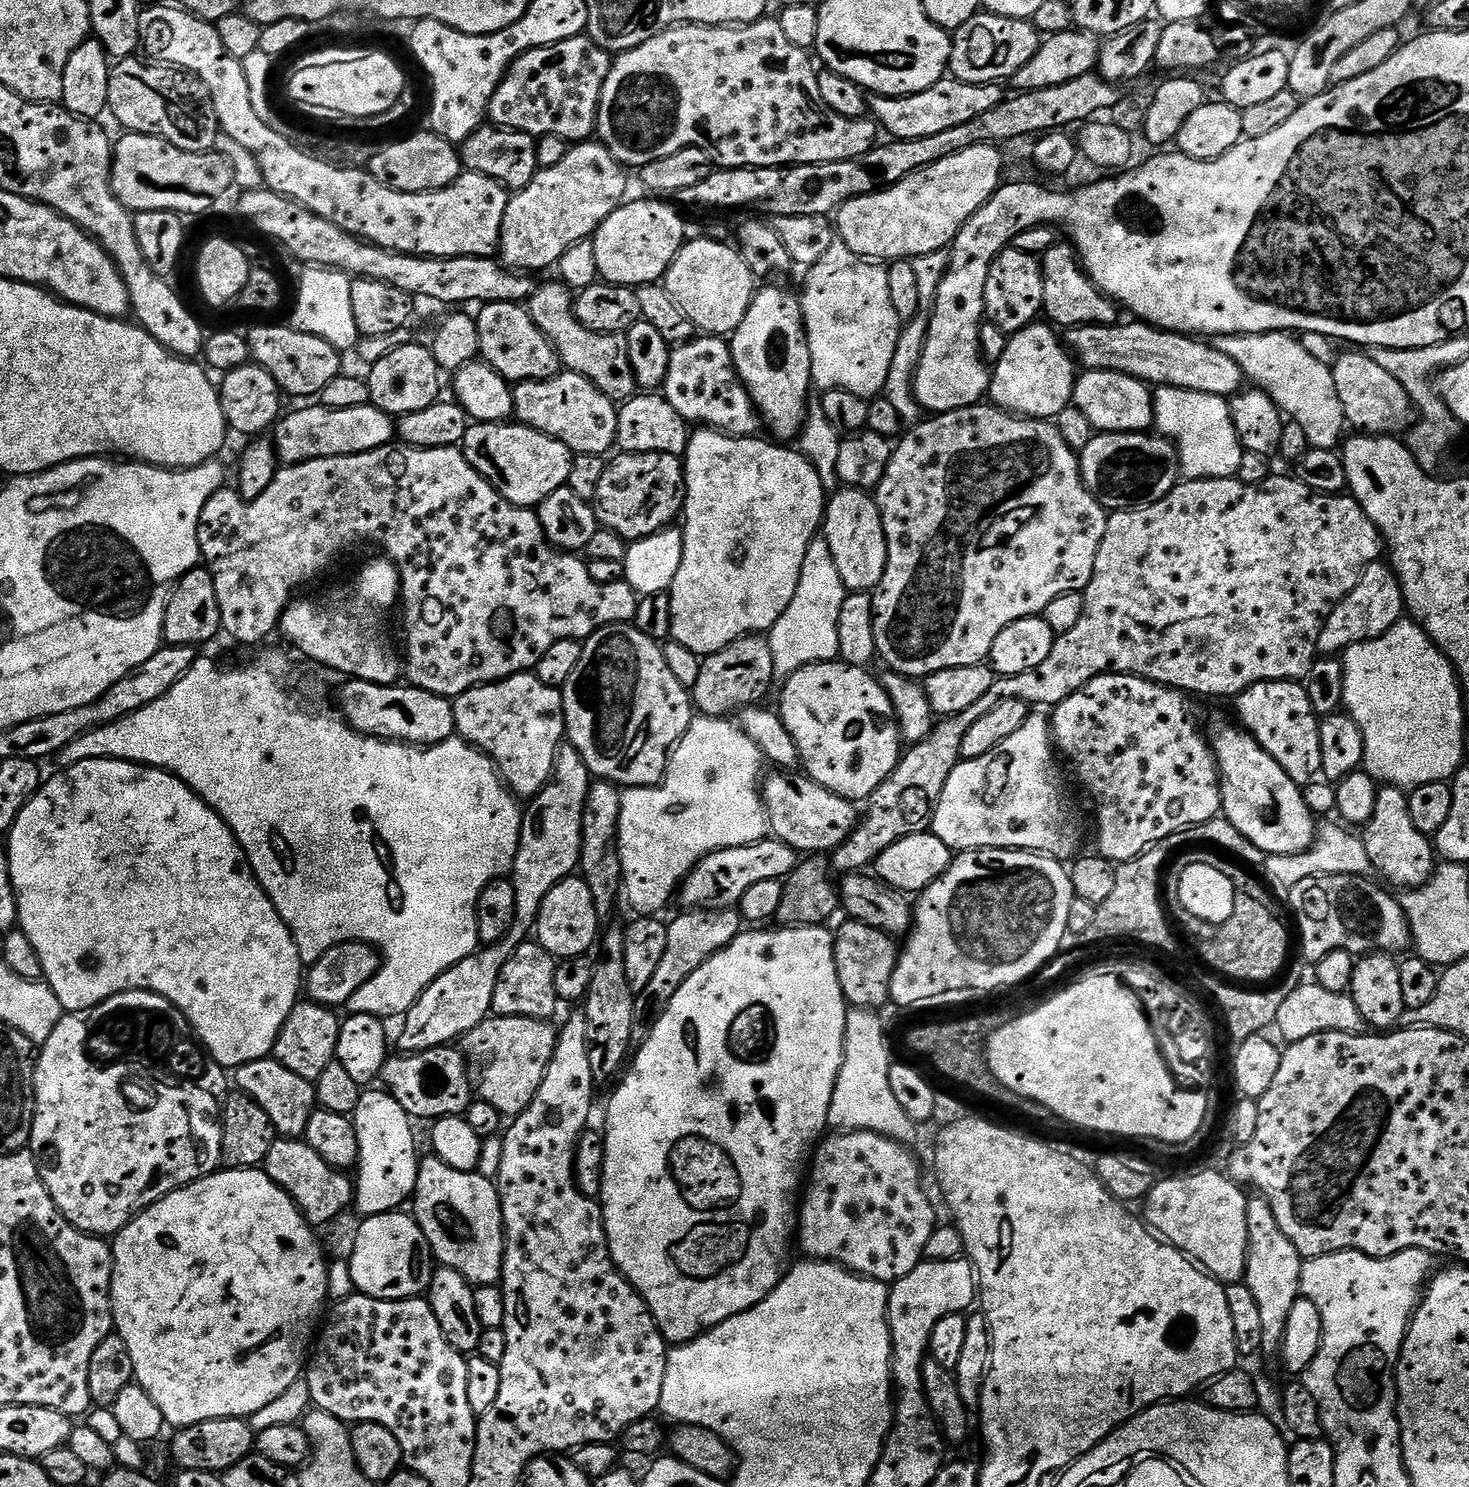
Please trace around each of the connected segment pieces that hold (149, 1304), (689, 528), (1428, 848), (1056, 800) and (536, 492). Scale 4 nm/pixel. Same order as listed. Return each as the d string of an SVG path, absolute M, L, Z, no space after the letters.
M263 1167L230 1168L217 1170L206 1178L187 1184L184 1188L166 1194L146 1210L133 1216L123 1230L117 1232L112 1246L112 1322L115 1335L126 1342L130 1350L130 1362L134 1362L134 1380L154 1398L158 1410L162 1410L165 1425L173 1429L189 1428L198 1422L214 1418L247 1418L262 1406L274 1402L285 1390L290 1390L301 1379L318 1332L318 1325L328 1300L329 1257L324 1257L324 1248L316 1241L313 1225L308 1223L298 1206L264 1172Z
M697 427L689 435L688 449L684 451L684 510L682 527L684 529L684 549L682 550L682 566L678 566L678 578L674 578L670 595L672 598L672 635L677 644L686 646L686 650L694 650L699 656L706 657L730 646L743 636L767 633L776 625L778 618L790 606L794 598L794 590L798 590L798 578L802 574L802 562L806 562L806 550L810 542L817 539L824 523L826 493L822 486L822 478L818 478L818 470L802 453L792 446L781 446L771 439L760 440L756 436L728 436L717 432L714 428Z
M1403 787L1380 788L1378 802L1374 802L1374 818L1370 818L1370 822L1363 825L1362 839L1375 875L1381 881L1389 880L1393 884L1391 885L1393 889L1420 888L1432 877L1432 873L1438 867L1433 841L1422 835L1418 826L1414 826L1414 821L1410 818L1408 792Z
M1029 714L1022 727L1010 734L1002 746L994 746L994 750L982 754L982 758L961 760L956 765L950 778L946 778L942 798L932 815L930 831L942 838L948 848L960 852L971 852L973 848L1015 848L1021 852L1054 856L1061 862L1071 861L1081 851L1080 832L1075 822L1060 812L1060 772L1056 769L1056 760L1058 753L1049 717Z
M519 422L503 424L469 423L462 451L466 462L482 474L512 504L535 509L554 490L565 487L570 478L574 453L562 442Z

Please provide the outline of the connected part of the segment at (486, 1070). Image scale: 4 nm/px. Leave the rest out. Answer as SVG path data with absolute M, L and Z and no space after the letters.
M493 1015L491 1018L481 1022L478 1026L474 1026L474 1030L470 1030L465 1036L461 1036L458 1044L462 1049L465 1057L470 1061L473 1069L480 1068L480 1080L478 1076L478 1096L479 1099L490 1102L490 1106L494 1106L494 1110L500 1112L501 1117L515 1118L520 1116L530 1106L530 1102L534 1102L534 1094L538 1094L538 1086L542 1086L542 1078L544 1077L544 1071L546 1066L550 1062L550 1058L554 1054L556 1049L556 1034L557 1029L551 1028L553 1025L547 1020L535 1020L534 1018L522 1018L521 1016L497 1016Z

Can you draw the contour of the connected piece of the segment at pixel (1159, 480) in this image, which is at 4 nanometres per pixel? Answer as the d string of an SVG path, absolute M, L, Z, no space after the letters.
M1102 432L1096 435L1079 454L1080 473L1084 479L1084 485L1090 490L1090 494L1105 510L1112 512L1125 512L1127 508L1141 508L1150 506L1170 490L1174 490L1181 483L1180 455L1172 441L1162 435L1147 432Z

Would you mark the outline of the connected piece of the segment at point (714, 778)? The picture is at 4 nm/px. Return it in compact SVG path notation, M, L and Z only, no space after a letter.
M697 715L693 719L688 732L681 738L679 744L672 749L672 755L668 758L668 769L664 772L664 779L654 788L626 788L621 791L620 801L622 810L620 811L620 839L618 847L620 849L620 865L622 866L622 892L628 896L628 904L640 916L656 916L667 906L677 895L678 889L684 883L684 879L691 874L697 862L703 856L709 856L720 848L737 848L753 844L765 839L769 835L768 815L764 813L764 801L762 799L762 771L760 767L765 767L764 755L758 750L754 741L745 734L731 719L717 718L714 716Z

